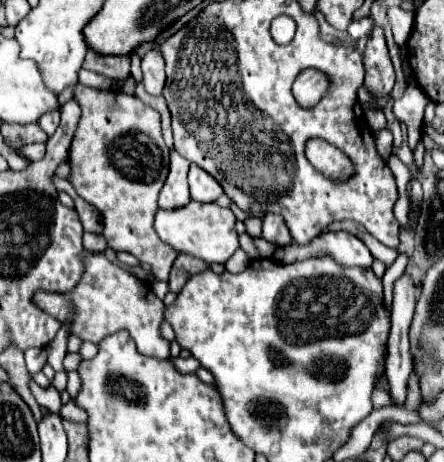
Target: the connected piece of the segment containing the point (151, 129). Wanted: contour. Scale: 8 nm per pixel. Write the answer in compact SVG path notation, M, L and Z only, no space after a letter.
M76 85L74 89L74 101L78 101L82 115L78 121L78 129L70 147L70 183L74 185L76 193L98 209L102 215L104 231L108 245L114 251L128 251L140 261L146 261L152 265L152 273L156 279L166 281L172 261L176 259L176 251L168 247L166 243L160 243L156 231L154 231L154 213L158 207L158 193L166 181L168 175L168 155L170 149L166 147L160 131L160 113L152 109L150 105L144 105L138 97L126 95L122 91L100 91L86 85Z

